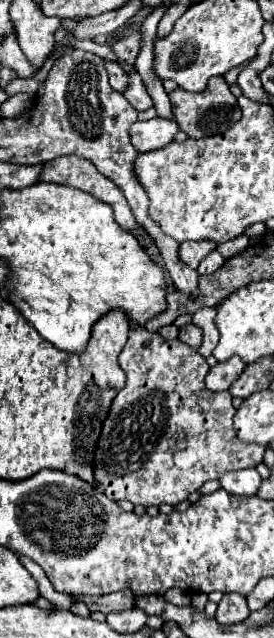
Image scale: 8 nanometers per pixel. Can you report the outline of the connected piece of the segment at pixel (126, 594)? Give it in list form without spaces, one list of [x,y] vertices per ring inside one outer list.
[[[130,589],[116,591],[110,595],[102,595],[102,597],[74,597],[74,599],[84,601],[90,611],[102,611],[102,613],[112,613],[112,611],[134,607],[134,595]]]

